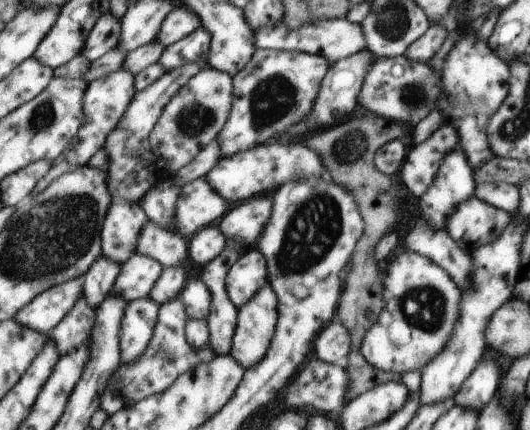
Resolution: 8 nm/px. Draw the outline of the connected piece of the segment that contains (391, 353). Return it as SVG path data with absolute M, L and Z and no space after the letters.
M406 251L396 255L395 260L389 261L391 264L387 268L385 290L383 290L385 310L379 316L377 324L367 330L360 346L360 353L371 366L397 374L411 372L411 370L422 372L449 342L455 322L459 320L459 312L461 312L461 308L459 308L461 306L461 290L451 280L451 276L445 270L441 270L435 262L431 262L429 258L415 254L413 251Z

